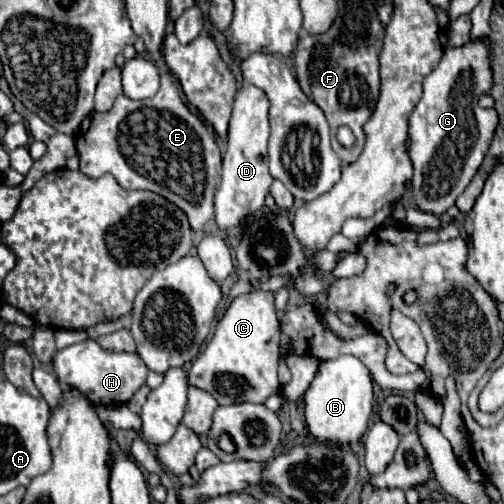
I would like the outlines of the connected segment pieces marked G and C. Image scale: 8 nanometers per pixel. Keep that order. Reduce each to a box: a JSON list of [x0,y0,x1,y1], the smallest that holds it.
[[410,40,498,216],[188,292,280,404]]

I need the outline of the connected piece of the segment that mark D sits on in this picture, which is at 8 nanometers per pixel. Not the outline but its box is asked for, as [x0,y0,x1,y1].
[214,84,272,234]

